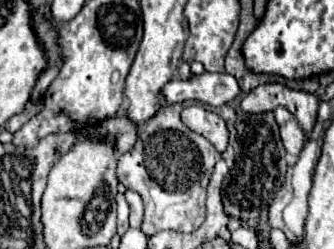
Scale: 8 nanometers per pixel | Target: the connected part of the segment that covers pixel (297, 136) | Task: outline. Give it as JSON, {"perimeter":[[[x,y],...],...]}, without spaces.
{"perimeter":[[[276,107],[274,115],[276,115],[276,123],[280,127],[280,137],[282,137],[286,151],[292,155],[298,155],[304,147],[306,137],[304,137],[304,131],[300,129],[300,125],[296,123],[296,117],[286,107]]]}

